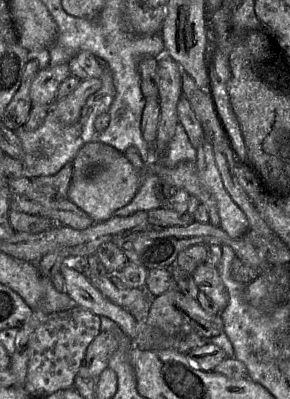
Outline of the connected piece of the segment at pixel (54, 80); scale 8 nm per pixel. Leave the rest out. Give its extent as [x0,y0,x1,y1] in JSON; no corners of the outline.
[30,63,72,107]

